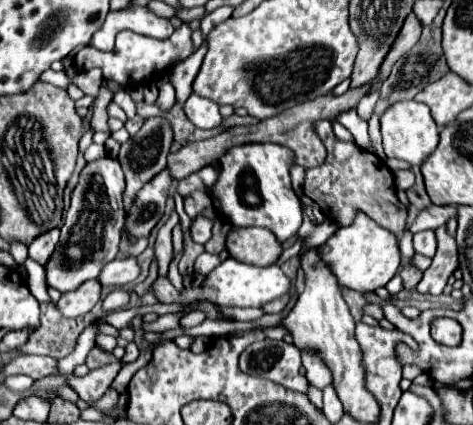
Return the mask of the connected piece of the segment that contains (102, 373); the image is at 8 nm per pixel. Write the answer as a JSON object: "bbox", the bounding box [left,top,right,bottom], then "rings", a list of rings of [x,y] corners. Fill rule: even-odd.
{"bbox":[68,361,122,405],"rings":[[[116,361],[110,365],[98,367],[84,377],[76,377],[72,373],[72,375],[68,375],[68,385],[78,393],[80,399],[84,399],[88,405],[94,405],[110,389],[110,383],[120,369],[122,369],[122,363]]]}

